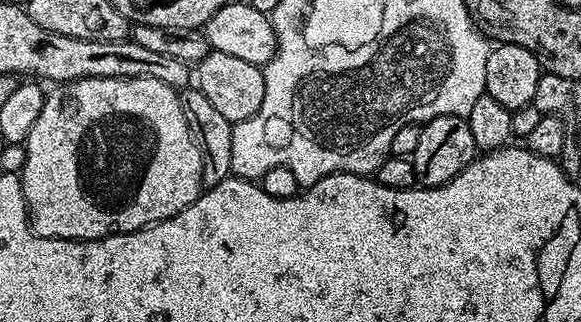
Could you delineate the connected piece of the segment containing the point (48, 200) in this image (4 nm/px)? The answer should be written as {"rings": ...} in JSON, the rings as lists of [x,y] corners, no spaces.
{"rings":[[[89,77],[72,83],[60,83],[52,86],[50,90],[46,92],[45,105],[41,105],[41,117],[37,117],[33,129],[29,129],[21,172],[27,215],[31,230],[36,235],[40,235],[42,239],[103,239],[106,235],[124,235],[130,231],[139,231],[142,227],[149,227],[153,223],[172,219],[174,215],[181,213],[181,209],[193,205],[193,201],[199,199],[204,190],[201,181],[201,149],[197,149],[197,141],[193,141],[193,133],[189,133],[189,125],[185,125],[185,113],[181,109],[179,91],[176,88],[153,77]]]}

